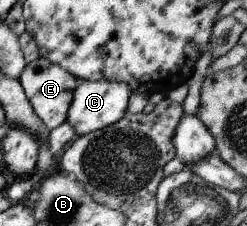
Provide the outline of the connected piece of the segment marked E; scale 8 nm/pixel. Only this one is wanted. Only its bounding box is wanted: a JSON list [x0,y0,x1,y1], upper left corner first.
[18,57,78,130]

